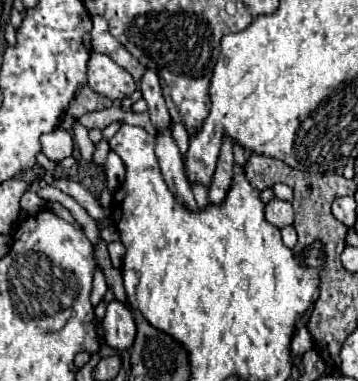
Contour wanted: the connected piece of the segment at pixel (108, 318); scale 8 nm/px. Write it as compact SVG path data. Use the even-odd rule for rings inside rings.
M112 301L106 307L106 315L102 319L102 329L104 329L104 339L106 343L116 349L124 351L132 347L134 335L136 335L136 325L130 309L124 303Z

